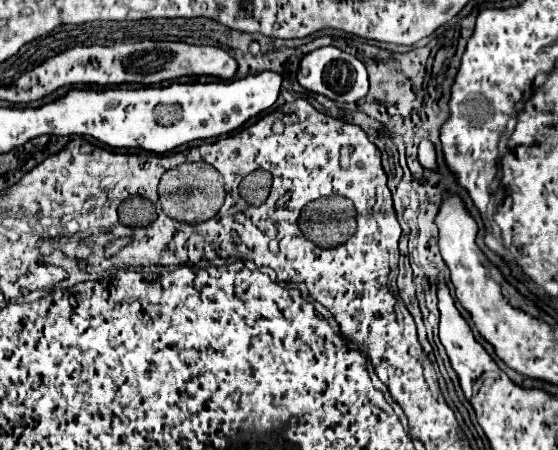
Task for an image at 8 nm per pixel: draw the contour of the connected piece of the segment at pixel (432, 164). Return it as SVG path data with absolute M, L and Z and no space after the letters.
M422 140L420 148L418 148L418 160L424 168L434 170L436 168L436 154L434 154L434 146L428 140Z

